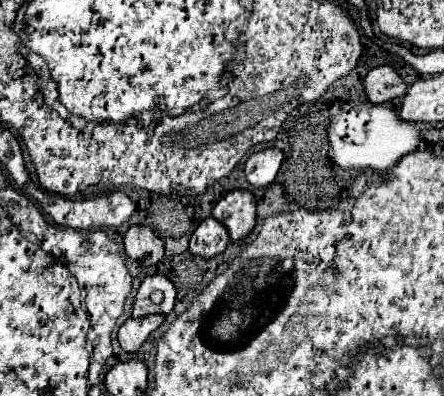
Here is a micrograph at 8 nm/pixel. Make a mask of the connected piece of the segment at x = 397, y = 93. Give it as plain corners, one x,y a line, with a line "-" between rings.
382,65
382,67
372,69
366,75
364,89
366,89
366,95
372,103
388,103
388,101
402,97
408,87
402,81
402,77
396,73
394,67

